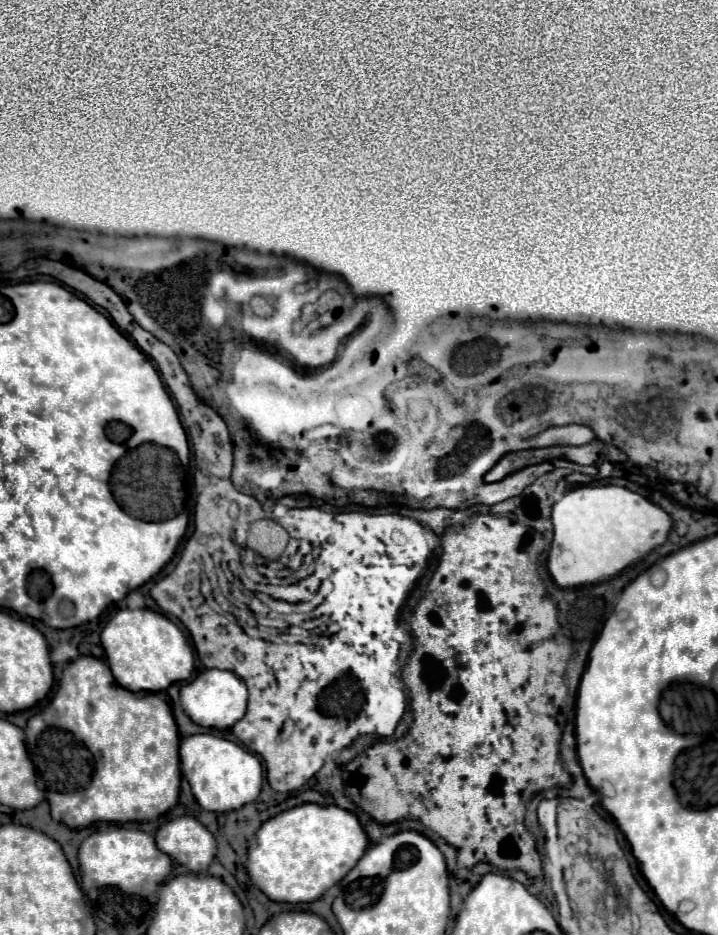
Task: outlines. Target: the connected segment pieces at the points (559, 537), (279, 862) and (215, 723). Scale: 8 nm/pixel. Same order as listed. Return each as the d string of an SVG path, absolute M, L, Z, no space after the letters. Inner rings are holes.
M584 485L566 491L564 497L552 505L552 525L554 539L548 553L548 573L562 589L600 583L616 577L622 569L640 563L654 547L662 545L672 529L670 515L662 507L650 503L638 493L616 485Z
M304 803L268 819L258 829L256 837L250 841L250 847L248 847L246 869L252 883L262 893L266 893L272 901L284 901L284 903L316 901L324 895L326 889L336 885L358 863L366 847L368 847L368 837L354 813L340 809L336 805L322 807L316 803Z
M204 669L196 679L192 679L180 689L180 703L186 715L196 725L230 729L236 721L244 717L248 705L248 691L246 691L246 683L236 673L220 671L220 669Z

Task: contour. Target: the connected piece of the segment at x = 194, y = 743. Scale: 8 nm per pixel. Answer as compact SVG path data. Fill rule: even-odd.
M202 733L184 737L180 743L182 775L188 779L196 801L206 811L234 811L254 801L262 789L262 763L234 741Z

